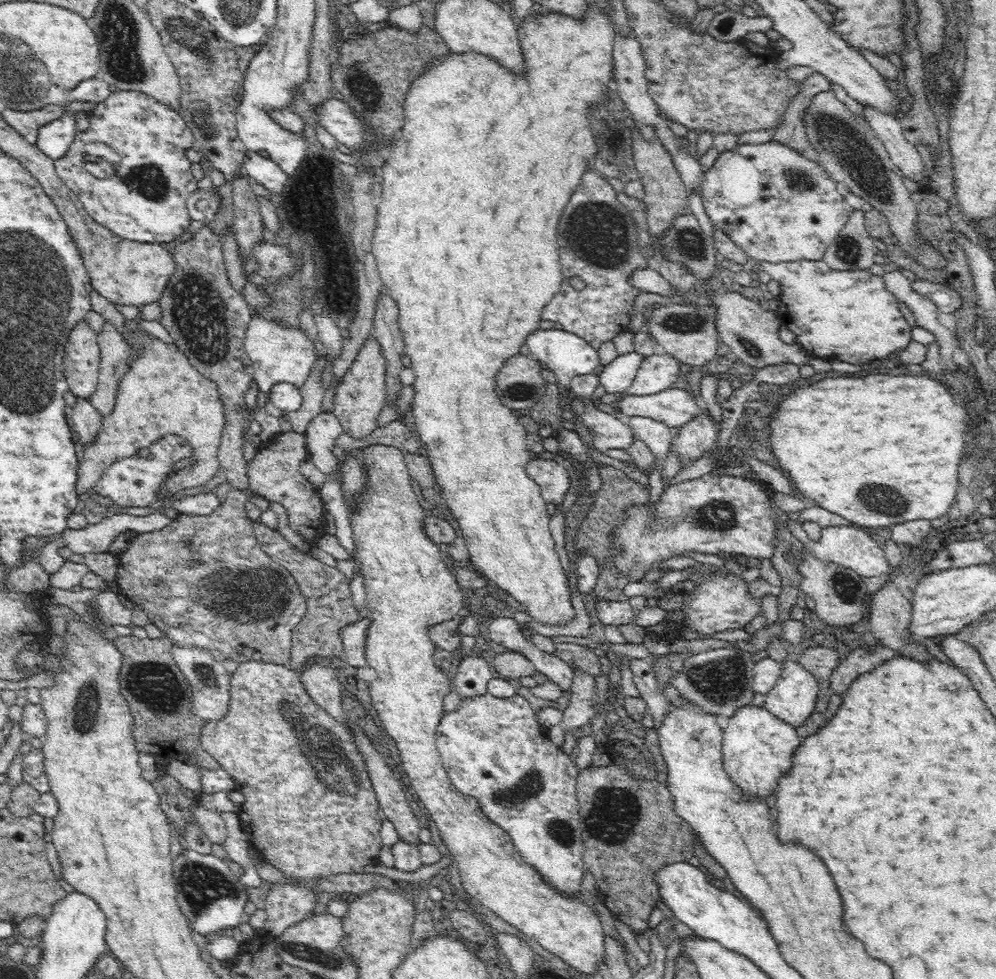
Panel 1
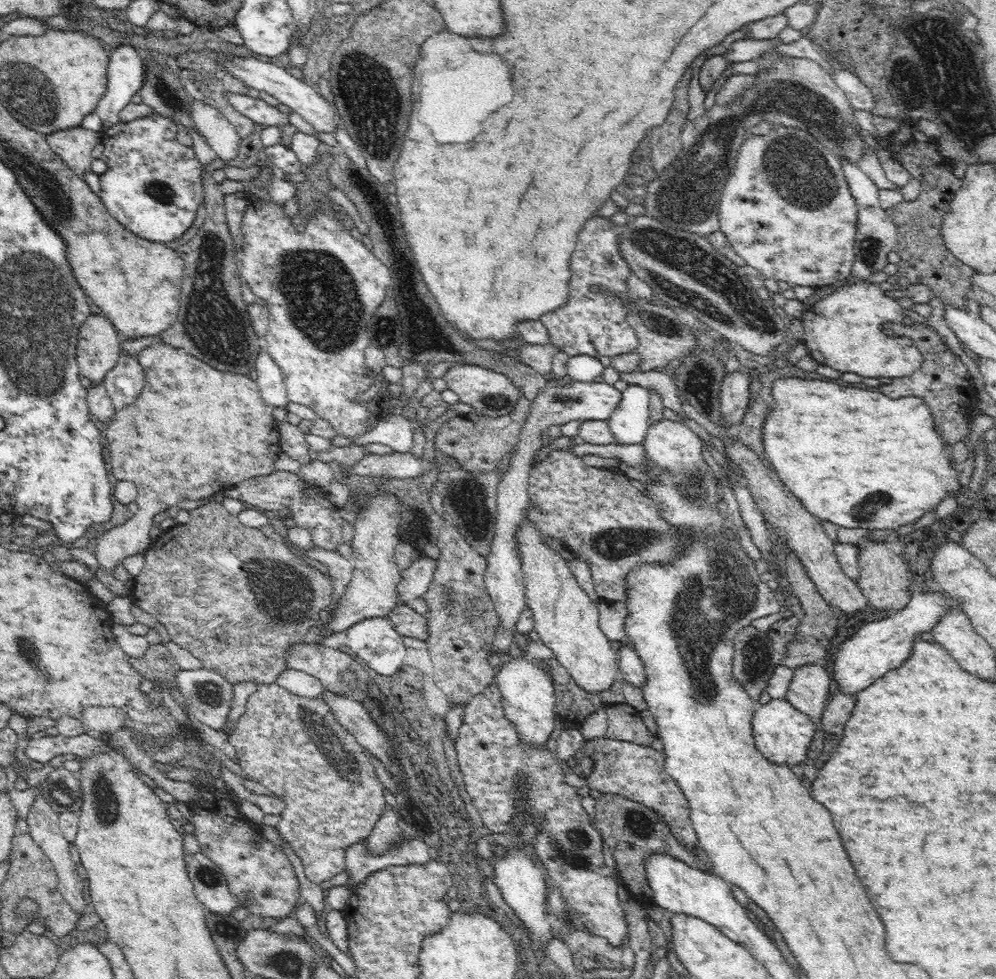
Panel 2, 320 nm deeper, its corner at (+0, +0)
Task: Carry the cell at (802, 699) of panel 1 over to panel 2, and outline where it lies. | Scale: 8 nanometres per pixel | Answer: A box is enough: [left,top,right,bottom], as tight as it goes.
[785,664,830,726]

